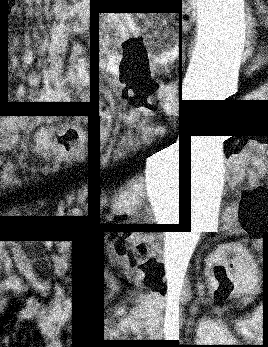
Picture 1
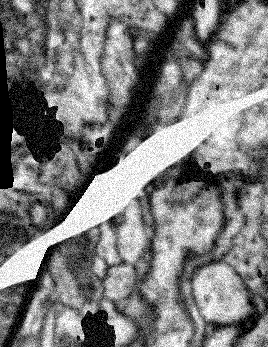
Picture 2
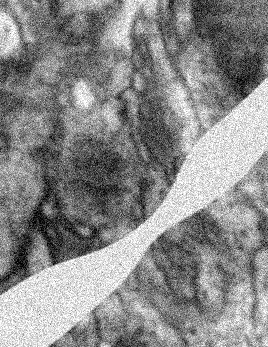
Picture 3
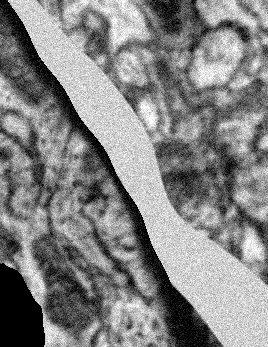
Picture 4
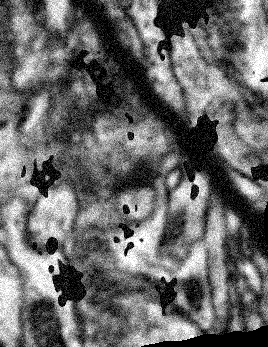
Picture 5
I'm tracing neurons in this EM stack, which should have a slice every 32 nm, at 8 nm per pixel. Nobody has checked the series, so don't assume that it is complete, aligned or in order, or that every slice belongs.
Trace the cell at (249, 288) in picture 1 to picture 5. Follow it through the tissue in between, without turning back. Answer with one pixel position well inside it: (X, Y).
(57, 209)

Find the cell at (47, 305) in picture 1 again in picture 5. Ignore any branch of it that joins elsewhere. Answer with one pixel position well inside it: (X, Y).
(187, 282)

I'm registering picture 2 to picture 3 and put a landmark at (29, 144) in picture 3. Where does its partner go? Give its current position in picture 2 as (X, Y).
(212, 145)

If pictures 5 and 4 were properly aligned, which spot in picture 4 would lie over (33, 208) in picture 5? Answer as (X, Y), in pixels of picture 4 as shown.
(236, 67)

